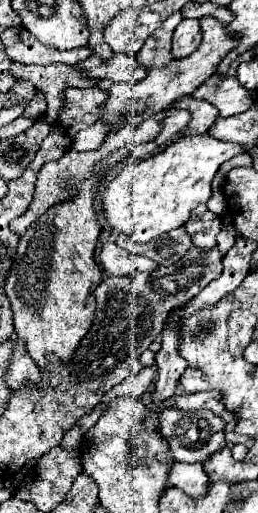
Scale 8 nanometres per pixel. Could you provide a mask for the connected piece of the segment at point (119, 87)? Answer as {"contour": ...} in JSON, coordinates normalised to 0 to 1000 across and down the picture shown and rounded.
{"contour":[[[783,33],[775,37],[775,57],[783,57],[783,84],[721,115],[667,115],[659,123],[643,123],[628,131],[605,131],[597,138],[581,138],[581,150],[566,150],[566,158],[543,158],[527,166],[504,166],[504,162],[442,162],[426,170],[426,177],[419,177],[426,185],[419,185],[419,197],[403,205],[395,236],[434,240],[442,244],[442,255],[457,255],[488,240],[543,244],[558,232],[574,232],[574,228],[636,216],[643,209],[659,209],[690,189],[736,185],[767,166],[783,166],[814,146],[829,146],[837,142],[837,131],[860,123],[860,115],[891,99],[915,96],[922,80],[829,33]]]}

